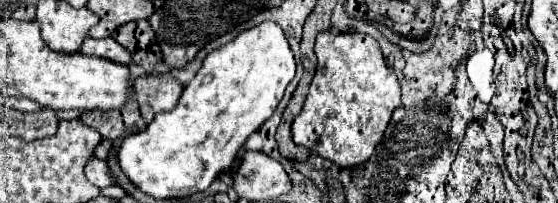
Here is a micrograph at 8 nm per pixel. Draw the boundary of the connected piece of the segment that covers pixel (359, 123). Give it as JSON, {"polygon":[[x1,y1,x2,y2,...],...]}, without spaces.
{"polygon":[[323,31,317,35,315,55,319,61,315,77,309,85,309,93,305,97,303,109,291,125,293,141,295,141,295,145,303,145,311,153,321,155,321,157,337,163,339,167,359,165,373,155,377,143,381,141,381,137,387,129,391,113,395,111,395,107,401,105,399,81,385,67,385,59,383,59,383,53,379,49,379,43,371,35]]}

